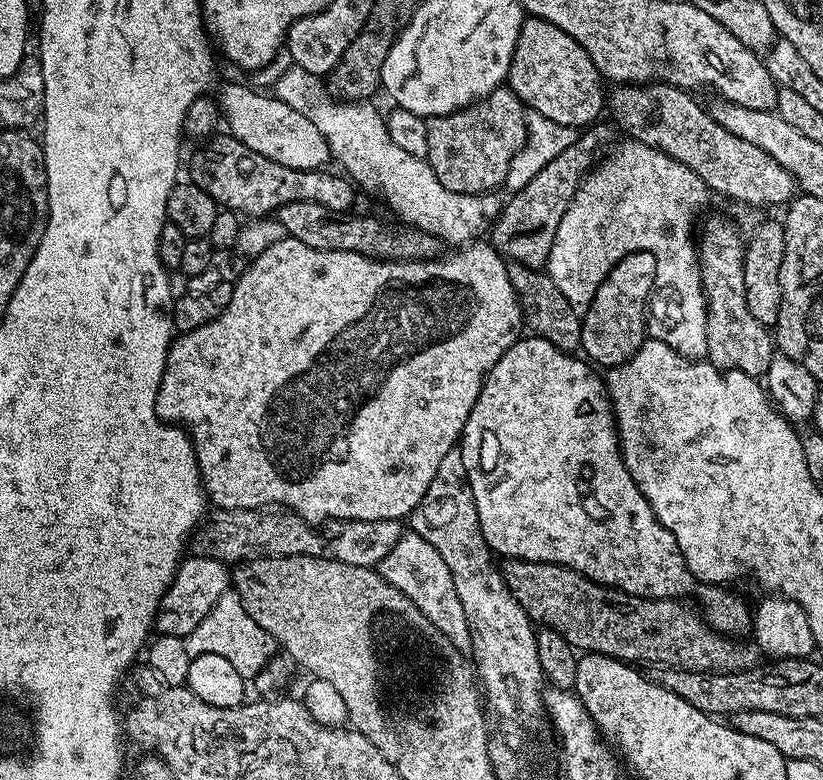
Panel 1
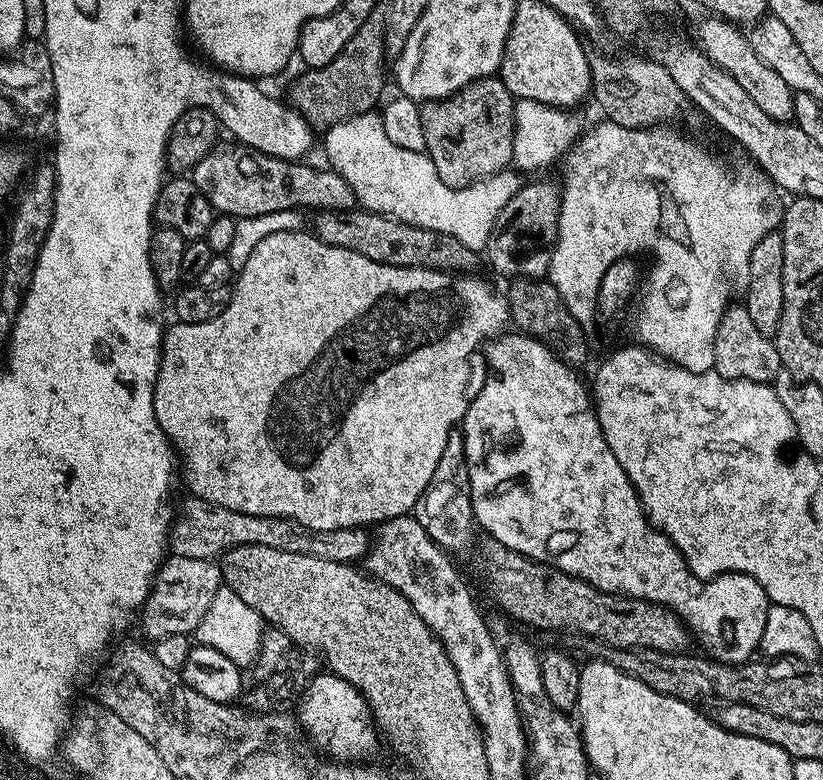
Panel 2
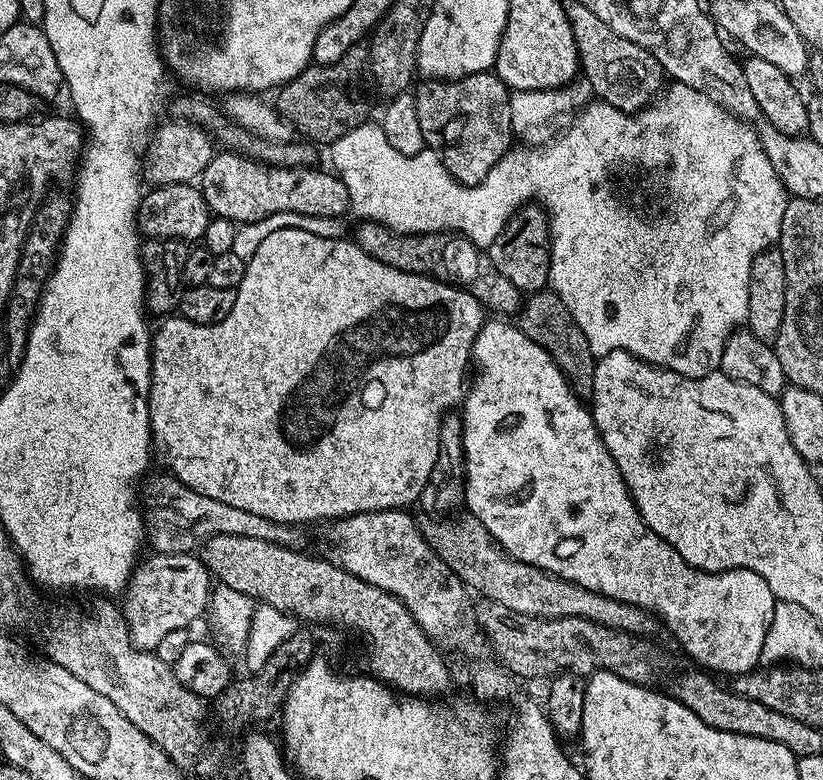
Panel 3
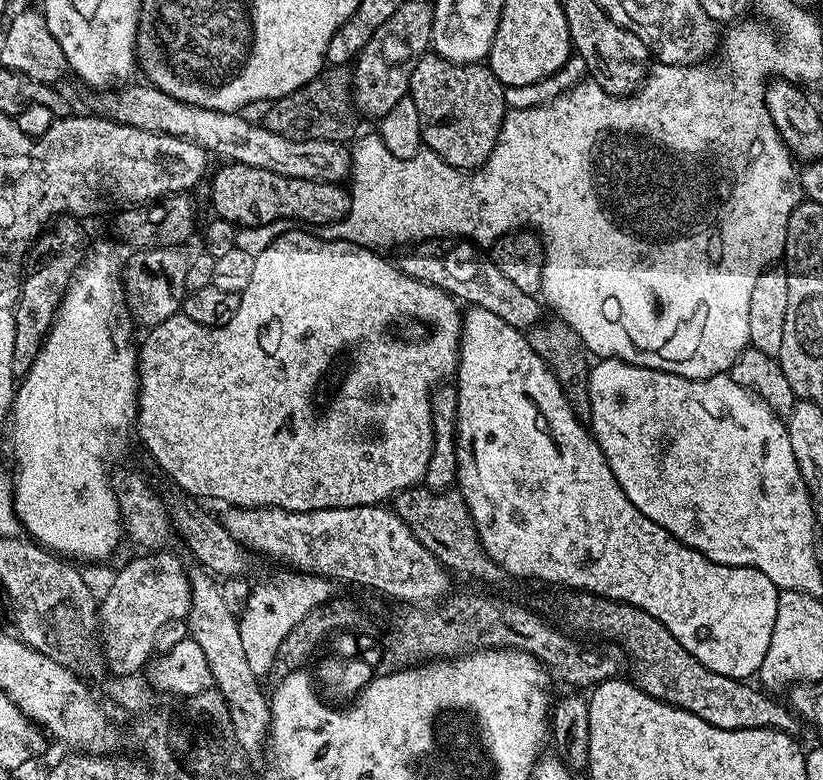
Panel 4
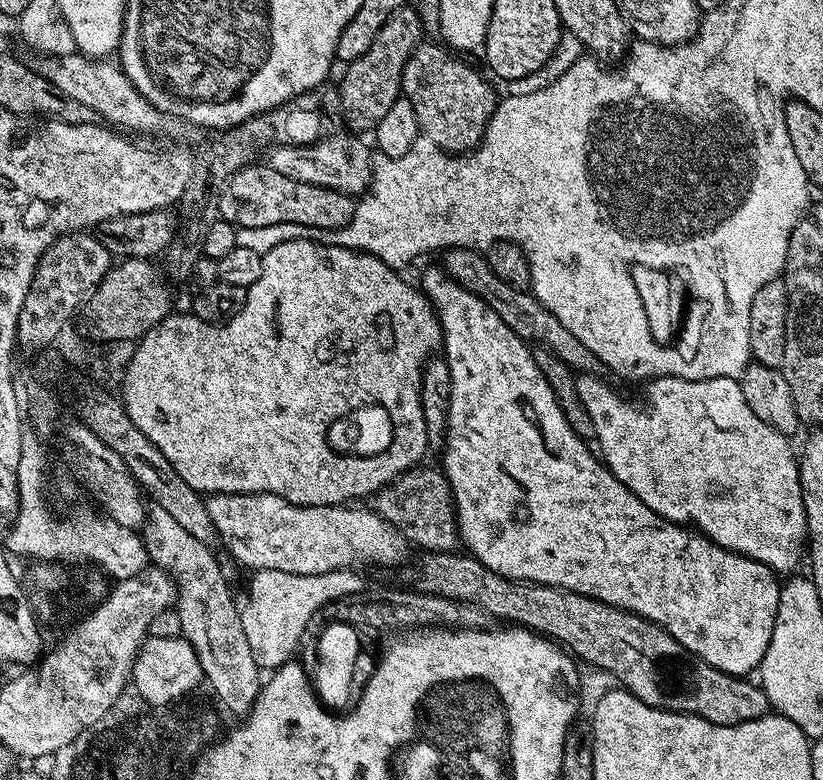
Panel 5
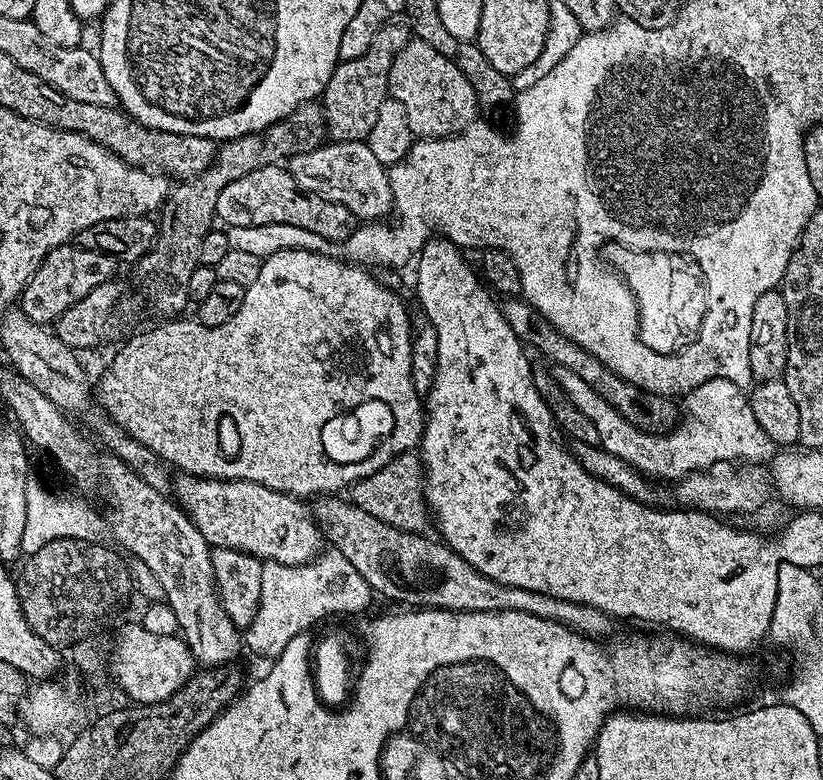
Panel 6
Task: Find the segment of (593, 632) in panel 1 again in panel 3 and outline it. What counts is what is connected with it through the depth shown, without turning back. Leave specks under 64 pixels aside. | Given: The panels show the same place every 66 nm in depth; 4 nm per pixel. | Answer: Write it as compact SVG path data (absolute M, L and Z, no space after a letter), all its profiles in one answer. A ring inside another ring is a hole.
M456 514L451 518L428 518L428 521L420 524L420 532L434 550L434 554L438 554L438 558L442 558L442 562L446 562L446 566L450 566L450 570L458 574L465 588L477 597L502 602L502 606L510 606L510 610L518 610L518 614L530 614L534 618L553 620L581 616L595 624L641 638L651 637L651 632L658 628L656 617L644 608L606 598L566 578L550 574L538 566L530 566L516 560L492 537L490 530L486 530L486 526L478 522L476 516L460 515Z

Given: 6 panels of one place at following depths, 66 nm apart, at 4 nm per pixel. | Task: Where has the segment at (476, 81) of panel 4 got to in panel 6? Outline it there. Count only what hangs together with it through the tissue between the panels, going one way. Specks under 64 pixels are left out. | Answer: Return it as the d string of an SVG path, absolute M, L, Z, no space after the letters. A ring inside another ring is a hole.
M415 38L398 50L394 66L390 66L388 94L391 99L402 102L406 118L410 118L410 130L416 138L455 136L478 116L476 91L470 86L470 78L466 78L446 54L438 54L434 46Z

